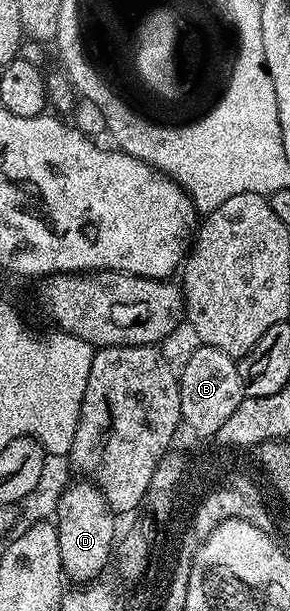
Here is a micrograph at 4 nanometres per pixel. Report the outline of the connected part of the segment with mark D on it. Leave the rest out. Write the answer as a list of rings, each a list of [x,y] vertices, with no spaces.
[[[80,484],[84,485],[65,487],[64,494],[56,505],[56,513],[60,516],[60,521],[57,520],[55,526],[65,578],[72,583],[91,583],[103,574],[100,572],[107,567],[108,560],[111,557],[113,560],[114,546],[118,541],[117,518],[110,512],[102,491],[96,484]]]

